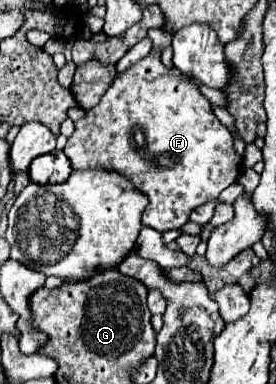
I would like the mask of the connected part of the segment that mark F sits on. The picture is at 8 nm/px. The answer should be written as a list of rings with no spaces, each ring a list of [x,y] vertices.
[[[151,49],[145,59],[139,59],[123,73],[117,73],[111,87],[103,93],[103,99],[93,109],[87,109],[83,119],[75,121],[75,131],[67,139],[63,151],[71,159],[73,169],[109,169],[129,179],[149,197],[143,225],[159,233],[183,227],[193,209],[217,199],[219,193],[233,185],[241,173],[241,157],[233,147],[231,133],[213,115],[213,109],[201,95],[195,79],[175,67],[167,69],[161,63],[159,49]]]

